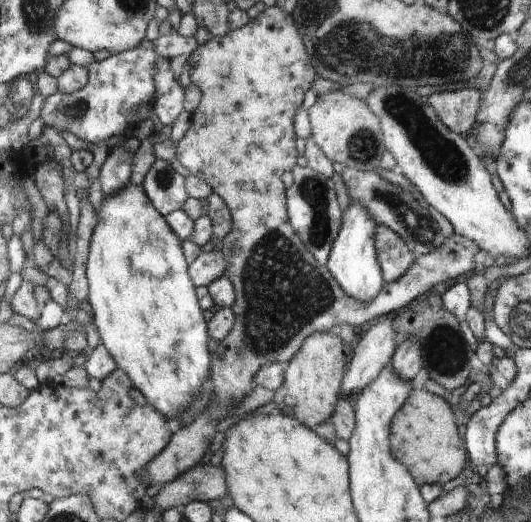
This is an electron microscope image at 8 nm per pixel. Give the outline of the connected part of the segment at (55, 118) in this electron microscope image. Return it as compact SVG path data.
M144 39L143 44L136 48L93 61L88 69L87 84L81 90L73 94L57 91L45 98L39 114L43 126L54 127L61 136L65 132L71 133L81 140L91 142L93 146L125 132L125 128L137 120L137 110L156 94L153 76L157 60L159 56L153 48L153 41Z

